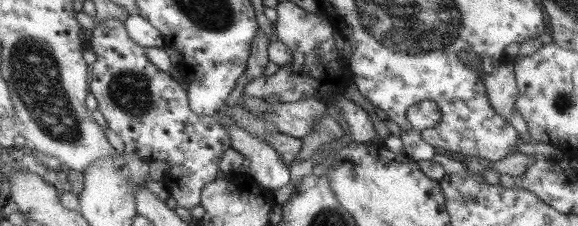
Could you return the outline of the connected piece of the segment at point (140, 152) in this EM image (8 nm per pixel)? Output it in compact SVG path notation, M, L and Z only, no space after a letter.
M108 18L100 21L92 29L90 46L94 52L93 60L88 63L91 80L88 92L96 100L96 108L105 118L107 126L121 138L124 154L138 156L146 162L161 160L167 164L169 182L173 186L165 186L168 194L179 208L191 210L200 204L201 187L211 182L217 176L217 164L221 154L230 148L231 139L222 126L211 116L199 116L188 105L186 90L178 82L171 79L168 74L160 72L147 60L142 46L137 46L127 36L121 20Z

